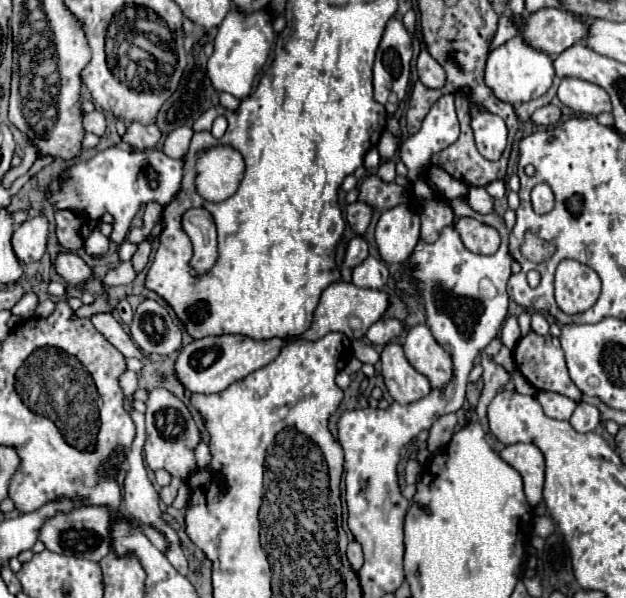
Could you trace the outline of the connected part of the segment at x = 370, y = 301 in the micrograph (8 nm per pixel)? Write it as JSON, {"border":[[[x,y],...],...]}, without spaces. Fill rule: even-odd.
{"border":[[[332,283],[320,297],[320,303],[318,303],[318,309],[314,313],[314,321],[312,321],[312,327],[304,333],[304,339],[320,339],[324,337],[326,333],[332,333],[332,331],[338,331],[338,333],[344,333],[348,335],[350,339],[362,339],[368,331],[368,327],[372,323],[376,323],[378,319],[384,317],[386,309],[390,307],[390,295],[384,293],[384,291],[374,291],[374,289],[360,289],[352,283]],[[350,317],[358,317],[362,321],[362,327],[352,331],[348,327],[348,321]]]}

